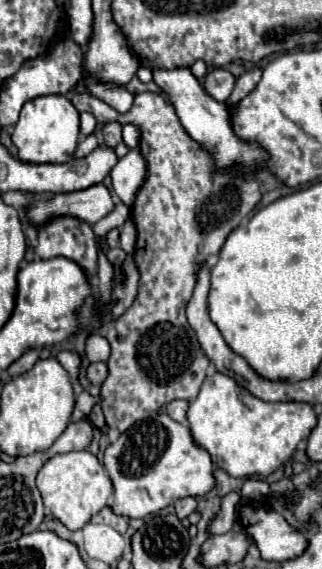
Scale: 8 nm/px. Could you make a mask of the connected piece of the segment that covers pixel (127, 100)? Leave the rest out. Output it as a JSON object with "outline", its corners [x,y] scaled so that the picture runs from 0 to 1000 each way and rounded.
{"outline":[[[261,137],[261,141],[267,141],[280,162],[286,162],[298,172],[323,176],[329,183],[342,183],[342,186],[348,186],[354,193],[366,193],[373,200],[391,200],[391,197],[410,190],[416,169],[410,169],[391,155],[360,155],[360,151],[329,151],[329,148],[298,148],[298,144],[280,141],[280,137]]]}

